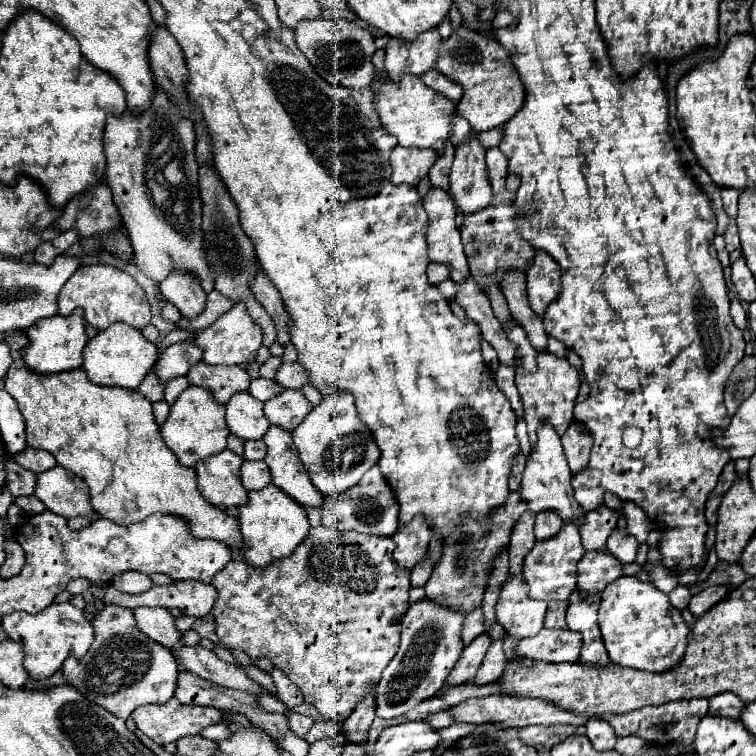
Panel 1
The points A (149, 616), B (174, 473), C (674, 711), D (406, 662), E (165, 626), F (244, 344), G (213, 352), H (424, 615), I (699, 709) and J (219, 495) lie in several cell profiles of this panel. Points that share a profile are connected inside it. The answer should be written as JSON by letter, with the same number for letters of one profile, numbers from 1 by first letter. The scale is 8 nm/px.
{"A":1,"B":2,"C":3,"D":4,"E":1,"F":5,"G":5,"H":4,"I":3,"J":6}

